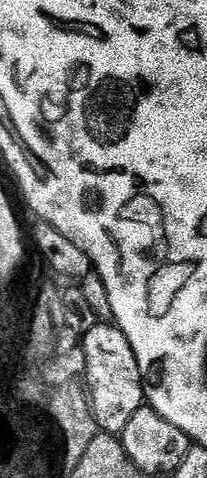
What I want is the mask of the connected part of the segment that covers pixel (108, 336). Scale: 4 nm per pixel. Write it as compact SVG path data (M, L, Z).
M94 324L85 332L87 334L80 338L80 345L86 361L84 386L88 391L88 398L90 394L88 409L101 433L120 436L128 420L132 420L132 416L136 416L136 412L144 404L142 377L136 364L136 356L124 332L117 325Z

